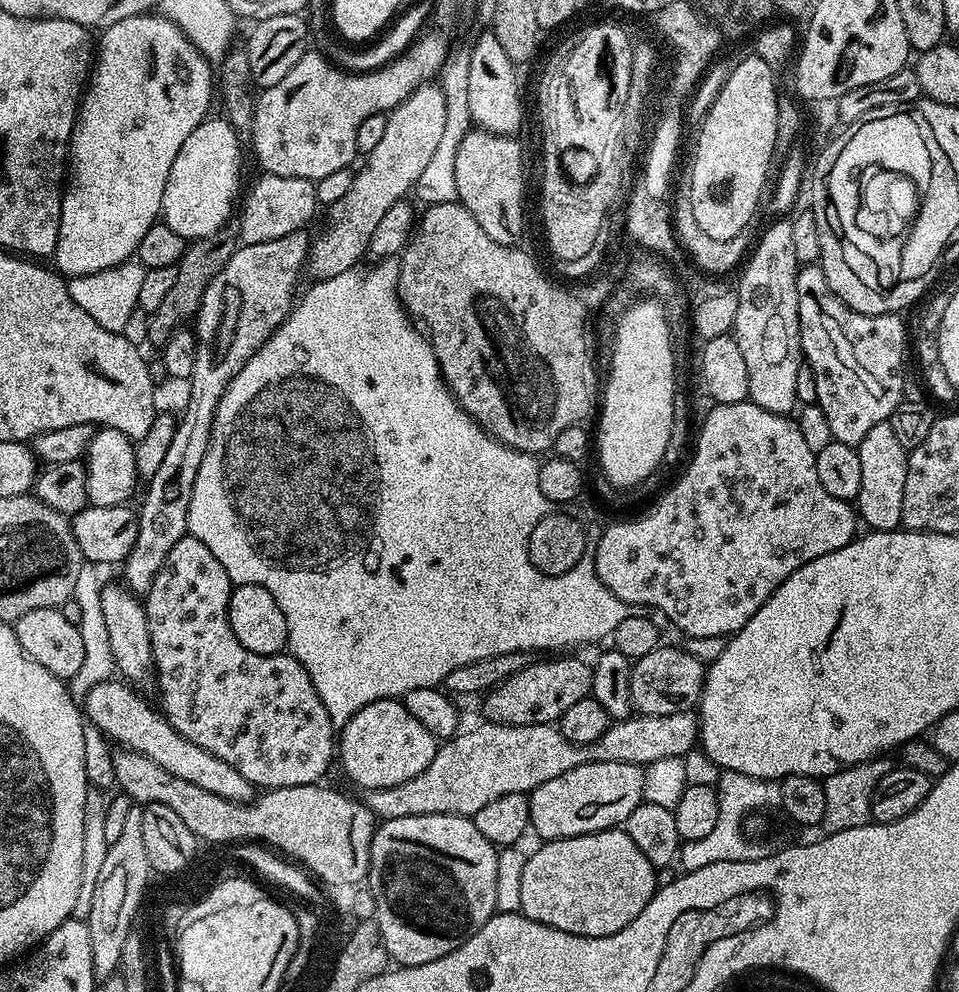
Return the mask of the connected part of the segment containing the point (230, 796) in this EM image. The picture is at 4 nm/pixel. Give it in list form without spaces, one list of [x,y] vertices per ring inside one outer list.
[[[111,678],[98,683],[82,703],[82,712],[87,723],[92,724],[104,736],[109,736],[121,749],[137,752],[162,766],[162,770],[170,770],[177,778],[186,778],[186,782],[194,782],[194,786],[202,786],[202,790],[210,790],[210,794],[218,794],[218,798],[226,798],[235,804],[246,804],[257,795],[255,784],[248,781],[230,762],[202,750],[194,742],[190,742],[155,707],[152,708],[143,700],[137,689]]]

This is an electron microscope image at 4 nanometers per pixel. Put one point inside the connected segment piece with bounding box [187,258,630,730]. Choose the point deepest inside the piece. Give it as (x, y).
(342, 475)

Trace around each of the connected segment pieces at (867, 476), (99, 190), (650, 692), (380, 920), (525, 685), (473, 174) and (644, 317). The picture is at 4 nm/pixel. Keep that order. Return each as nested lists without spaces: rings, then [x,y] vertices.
[[[891,422],[874,426],[856,448],[858,462],[862,462],[862,490],[854,501],[859,519],[865,520],[874,532],[895,532],[902,525],[902,494],[906,494],[908,452],[898,442]]]
[[[145,14],[122,18],[122,22],[114,22],[114,26],[103,29],[98,36],[98,55],[94,60],[94,75],[87,85],[80,101],[78,119],[72,127],[72,143],[70,145],[70,179],[62,192],[60,201],[60,237],[54,253],[55,267],[65,277],[73,278],[98,274],[107,268],[117,267],[131,261],[138,250],[138,242],[152,224],[161,219],[164,206],[166,178],[170,174],[170,166],[174,166],[174,158],[178,158],[182,142],[190,138],[190,134],[209,115],[208,107],[214,100],[214,68],[211,63],[189,43],[179,24],[168,20],[163,14]]]
[[[662,644],[633,663],[632,705],[643,716],[664,716],[691,711],[700,701],[705,675],[705,665],[694,655]]]
[[[418,814],[410,818],[390,818],[377,823],[376,833],[372,835],[370,846],[370,862],[368,863],[368,874],[366,887],[372,892],[374,901],[377,903],[375,922],[380,928],[382,942],[386,946],[389,957],[397,965],[413,968],[422,966],[426,962],[434,962],[446,954],[450,954],[462,942],[466,942],[477,932],[485,922],[496,912],[496,895],[498,894],[498,848],[491,844],[474,826],[472,819],[466,816],[455,816],[454,814]]]
[[[560,654],[548,658],[552,660],[537,659],[495,688],[488,689],[483,697],[483,719],[493,724],[555,725],[562,714],[574,706],[574,702],[582,702],[582,698],[592,695],[592,664],[575,660],[572,656],[575,655]]]
[[[477,127],[463,133],[454,156],[454,182],[456,200],[474,214],[474,222],[478,222],[478,226],[482,226],[494,242],[513,246],[521,243],[520,239],[524,236],[524,152],[516,138],[499,136]]]
[[[637,299],[619,319],[614,332],[612,369],[608,385],[602,388],[600,433],[595,433],[594,448],[600,451],[602,475],[616,489],[628,490],[664,464],[674,422],[675,355],[667,320],[655,299]]]

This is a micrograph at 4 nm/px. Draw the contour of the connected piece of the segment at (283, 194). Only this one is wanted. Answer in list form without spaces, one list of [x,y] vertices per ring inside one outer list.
[[[263,173],[253,186],[248,199],[243,199],[238,223],[238,234],[245,244],[273,241],[286,234],[299,232],[319,207],[315,181],[300,178],[284,178],[281,175]]]

